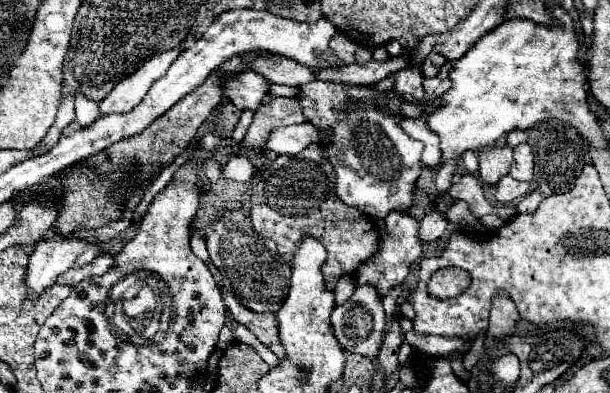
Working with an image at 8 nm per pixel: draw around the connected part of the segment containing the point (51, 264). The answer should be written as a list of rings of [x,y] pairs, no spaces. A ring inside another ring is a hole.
[[[54,231],[54,237],[42,239],[30,255],[30,265],[26,271],[26,287],[30,297],[40,297],[40,293],[54,285],[58,275],[62,275],[66,269],[82,267],[94,261],[100,253],[102,249],[98,243],[64,237]]]

